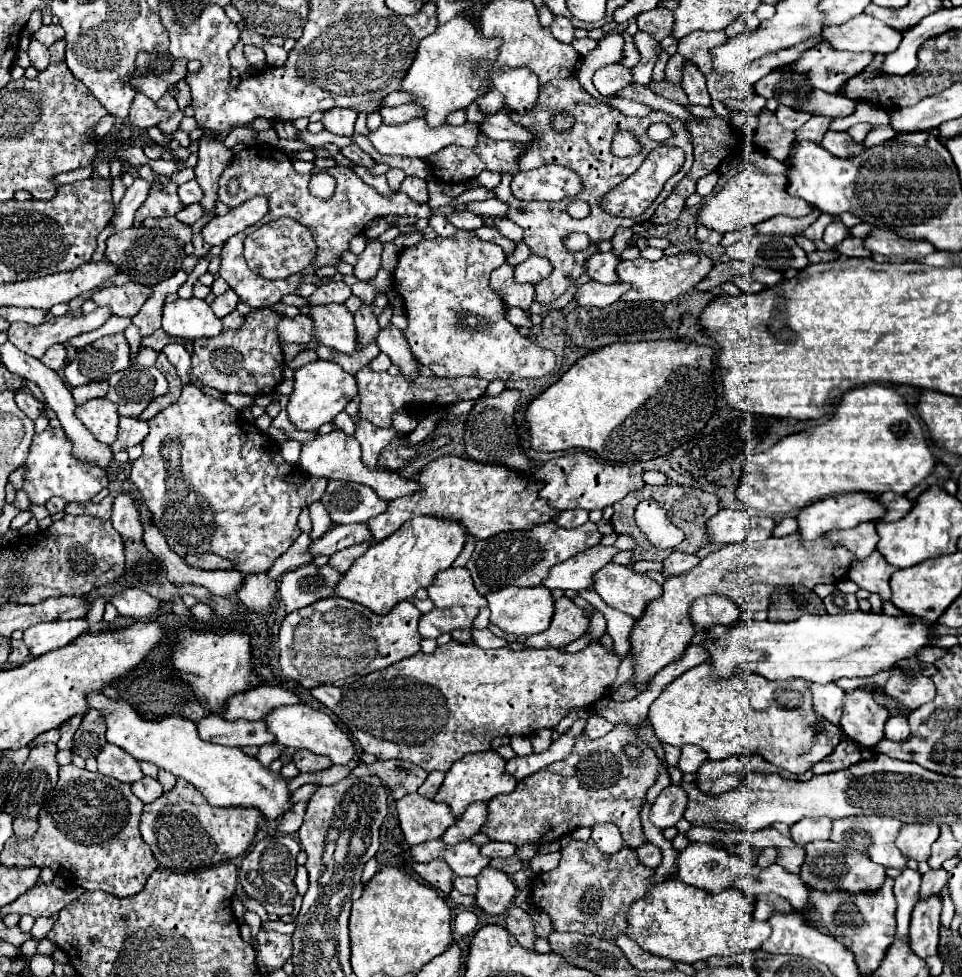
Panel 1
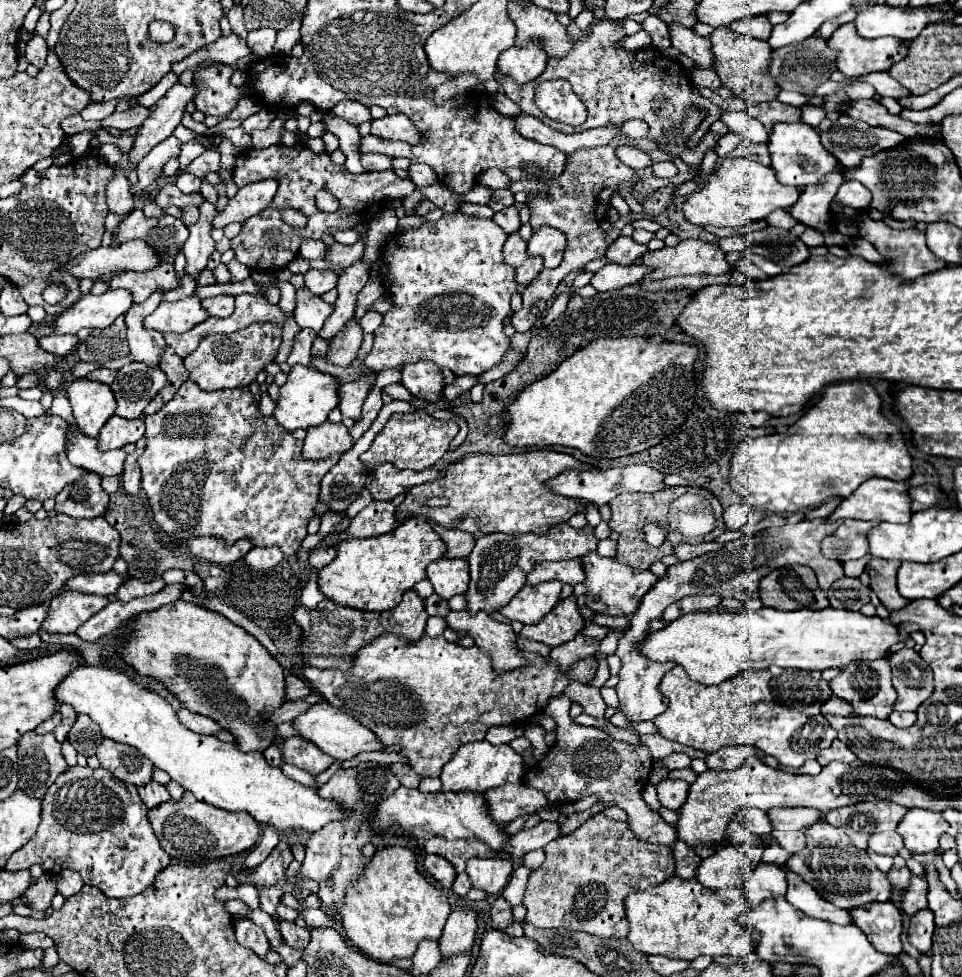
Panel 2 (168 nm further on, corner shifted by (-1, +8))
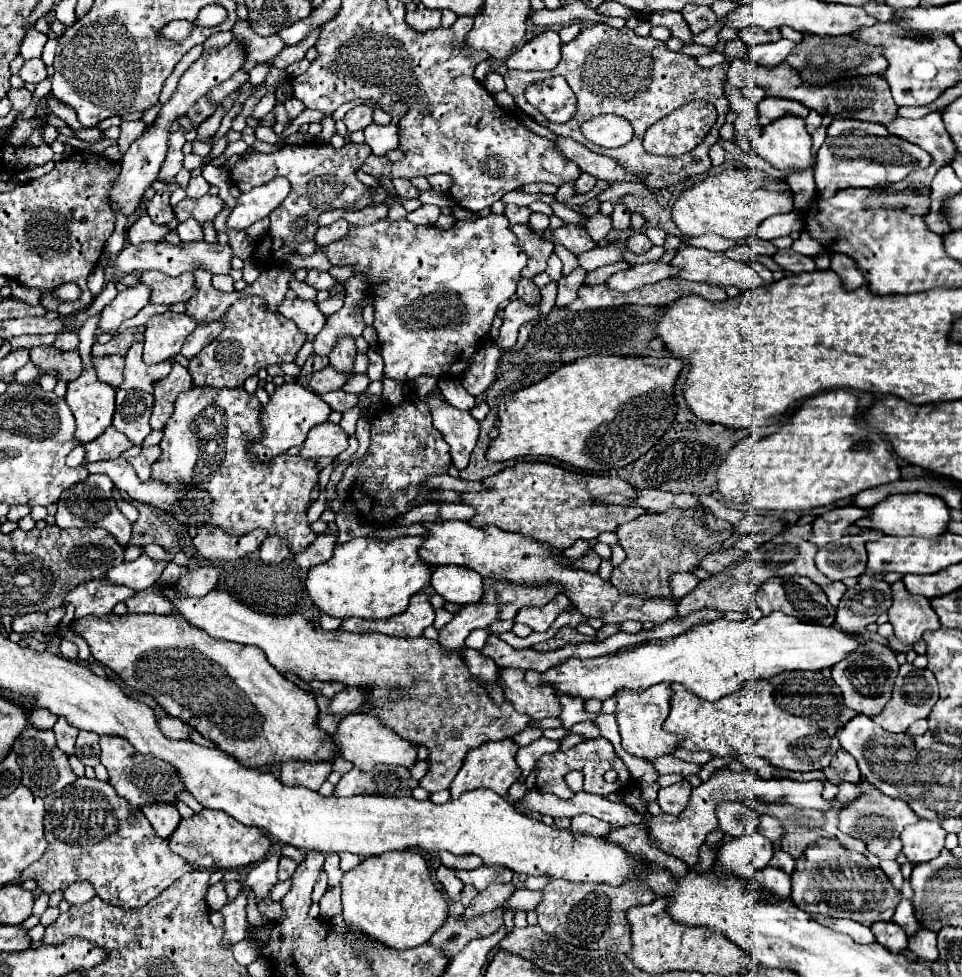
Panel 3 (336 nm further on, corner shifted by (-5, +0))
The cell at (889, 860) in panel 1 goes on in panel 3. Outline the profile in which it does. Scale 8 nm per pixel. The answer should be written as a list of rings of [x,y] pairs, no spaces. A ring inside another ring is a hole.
[[[873,839],[867,843],[867,851],[877,855],[879,859],[897,859],[901,853],[901,839]]]

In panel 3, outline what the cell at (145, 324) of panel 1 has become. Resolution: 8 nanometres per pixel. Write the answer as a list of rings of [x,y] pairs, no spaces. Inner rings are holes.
[[[137,341],[125,355],[125,371],[123,371],[125,381],[121,383],[121,389],[143,389],[153,393],[155,383],[169,375],[171,365],[173,365],[171,359],[147,365],[143,361],[143,341]]]

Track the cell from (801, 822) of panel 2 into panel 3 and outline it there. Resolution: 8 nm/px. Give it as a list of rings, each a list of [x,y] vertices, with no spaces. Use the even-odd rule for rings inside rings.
[[[761,815],[759,833],[765,835],[767,839],[771,839],[771,841],[779,841],[779,837],[785,835],[785,829],[783,829],[781,821],[775,815]]]

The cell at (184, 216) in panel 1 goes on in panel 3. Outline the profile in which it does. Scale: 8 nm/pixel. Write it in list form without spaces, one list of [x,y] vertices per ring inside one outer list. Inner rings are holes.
[[[183,221],[177,225],[177,235],[181,237],[181,241],[185,243],[191,243],[191,241],[201,241],[203,239],[203,229],[201,229],[201,223],[199,221]]]

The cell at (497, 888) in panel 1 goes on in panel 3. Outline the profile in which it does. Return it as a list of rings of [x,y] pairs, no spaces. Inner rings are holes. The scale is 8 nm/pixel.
[[[481,865],[481,867],[471,869],[471,871],[465,869],[465,871],[455,871],[455,873],[463,883],[473,885],[477,891],[485,891],[493,883],[511,883],[511,879],[513,879],[511,869],[487,867],[487,865]]]

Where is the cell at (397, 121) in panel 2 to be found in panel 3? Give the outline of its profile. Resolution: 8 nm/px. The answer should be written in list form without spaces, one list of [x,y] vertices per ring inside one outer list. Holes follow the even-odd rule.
[[[371,123],[365,129],[365,143],[371,147],[375,155],[387,155],[389,151],[399,147],[399,127],[395,123],[375,125]]]

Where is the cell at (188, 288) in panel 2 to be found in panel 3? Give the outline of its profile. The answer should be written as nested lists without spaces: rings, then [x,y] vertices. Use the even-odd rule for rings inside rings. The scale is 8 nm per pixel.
[[[149,303],[141,311],[139,311],[139,313],[135,317],[125,320],[121,324],[121,327],[119,327],[119,329],[115,332],[115,335],[117,333],[122,333],[127,328],[146,325],[148,319],[151,318],[153,315],[163,314],[168,310],[169,306],[167,305],[158,305]]]

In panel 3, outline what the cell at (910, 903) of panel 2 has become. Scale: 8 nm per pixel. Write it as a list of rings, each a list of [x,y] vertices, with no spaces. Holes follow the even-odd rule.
[[[903,899],[903,901],[897,905],[897,911],[895,911],[893,921],[895,921],[897,925],[901,925],[909,937],[911,937],[911,935],[921,927],[921,923],[919,923],[917,917],[915,917],[913,903],[907,901],[907,899]]]

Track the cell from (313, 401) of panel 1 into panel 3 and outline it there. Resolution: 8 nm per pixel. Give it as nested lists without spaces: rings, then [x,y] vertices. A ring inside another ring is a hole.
[[[283,383],[281,387],[275,389],[275,393],[269,399],[269,403],[261,409],[263,439],[253,443],[249,451],[253,455],[257,455],[261,461],[273,459],[273,457],[285,453],[287,449],[301,445],[307,439],[309,429],[313,425],[325,423],[329,413],[331,413],[331,407],[321,399],[321,395],[317,395],[309,387],[303,387],[299,383]]]

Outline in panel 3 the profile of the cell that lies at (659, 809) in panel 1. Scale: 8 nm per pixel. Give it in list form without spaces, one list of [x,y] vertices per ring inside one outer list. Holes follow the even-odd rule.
[[[679,781],[675,785],[669,785],[665,789],[659,789],[659,799],[657,803],[661,805],[661,809],[669,815],[679,815],[687,803],[689,803],[689,795],[691,795],[691,785],[687,781]]]

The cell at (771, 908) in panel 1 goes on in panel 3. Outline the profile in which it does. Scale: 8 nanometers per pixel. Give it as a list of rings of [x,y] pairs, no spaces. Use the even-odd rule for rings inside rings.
[[[765,867],[755,873],[755,881],[775,897],[789,897],[791,895],[791,879],[787,873],[775,867]]]

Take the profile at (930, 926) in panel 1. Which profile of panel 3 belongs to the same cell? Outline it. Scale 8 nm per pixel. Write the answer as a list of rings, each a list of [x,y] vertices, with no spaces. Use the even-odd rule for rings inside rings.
[[[921,927],[913,937],[909,937],[909,951],[913,951],[919,959],[937,961],[937,933]]]

